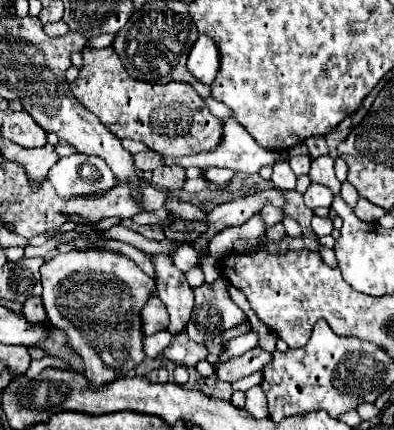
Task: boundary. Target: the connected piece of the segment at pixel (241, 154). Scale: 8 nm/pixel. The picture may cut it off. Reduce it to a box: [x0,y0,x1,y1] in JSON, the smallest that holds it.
[165,119,279,173]

